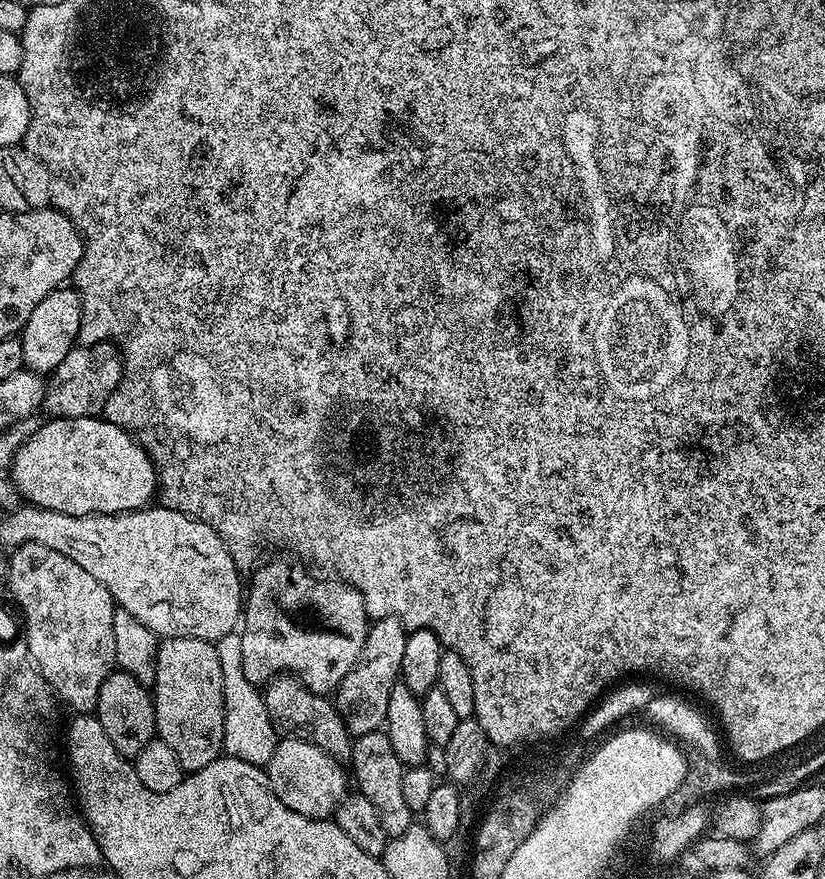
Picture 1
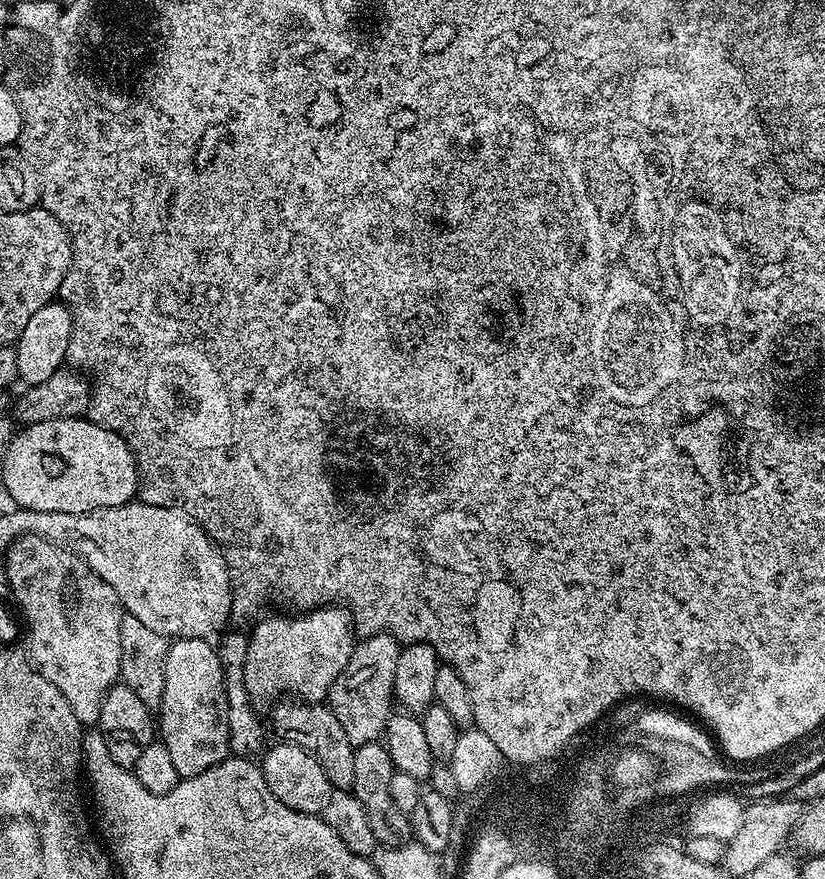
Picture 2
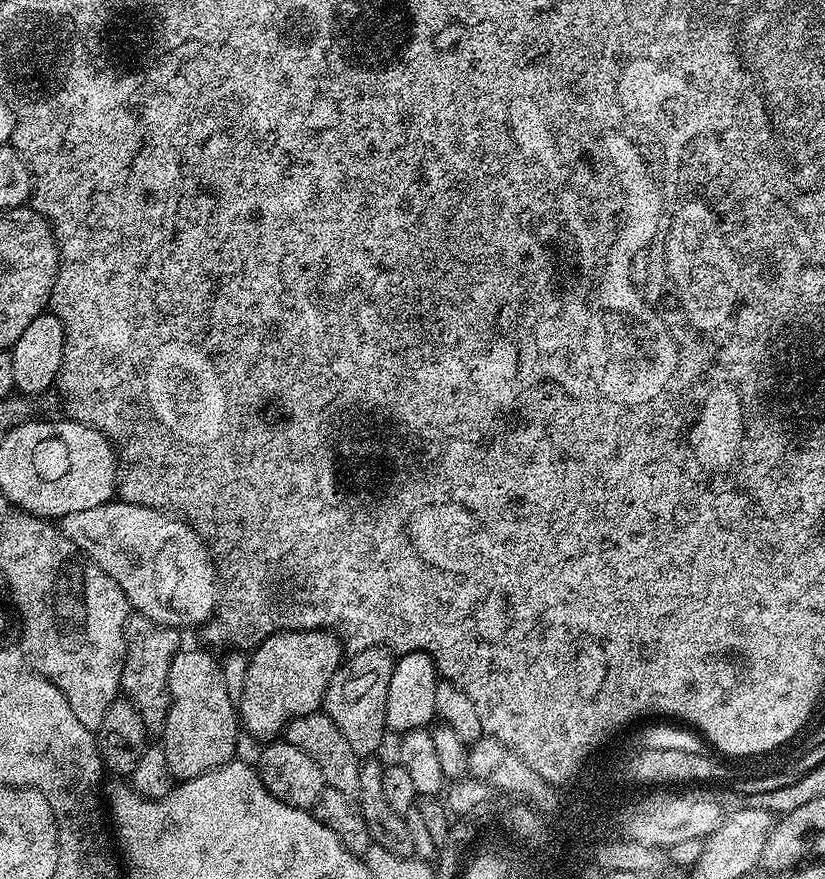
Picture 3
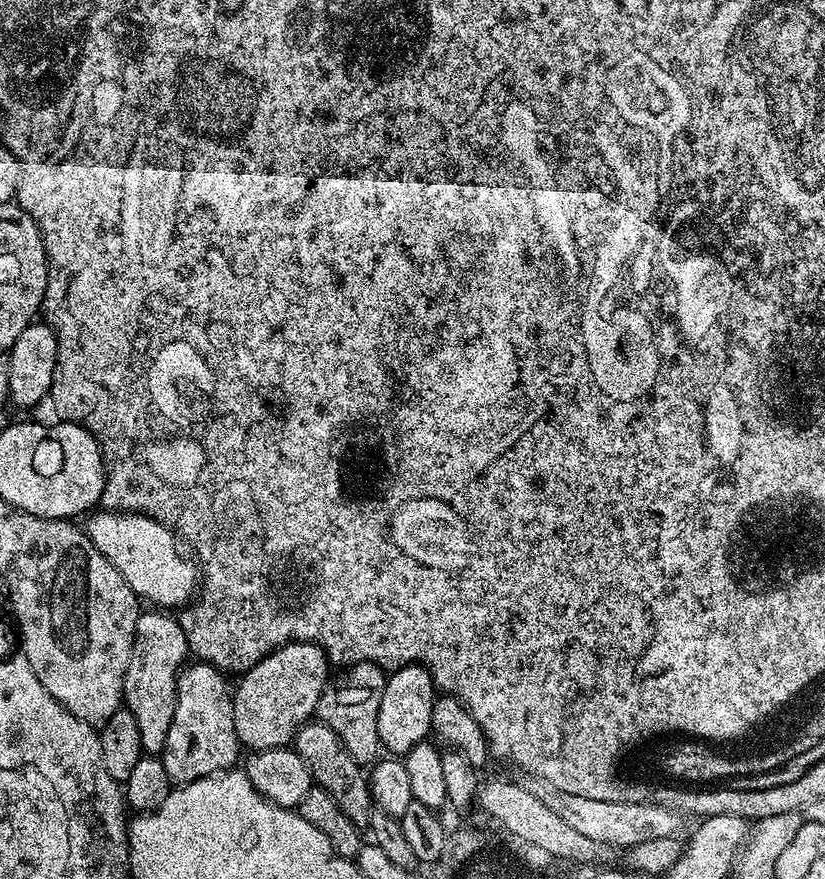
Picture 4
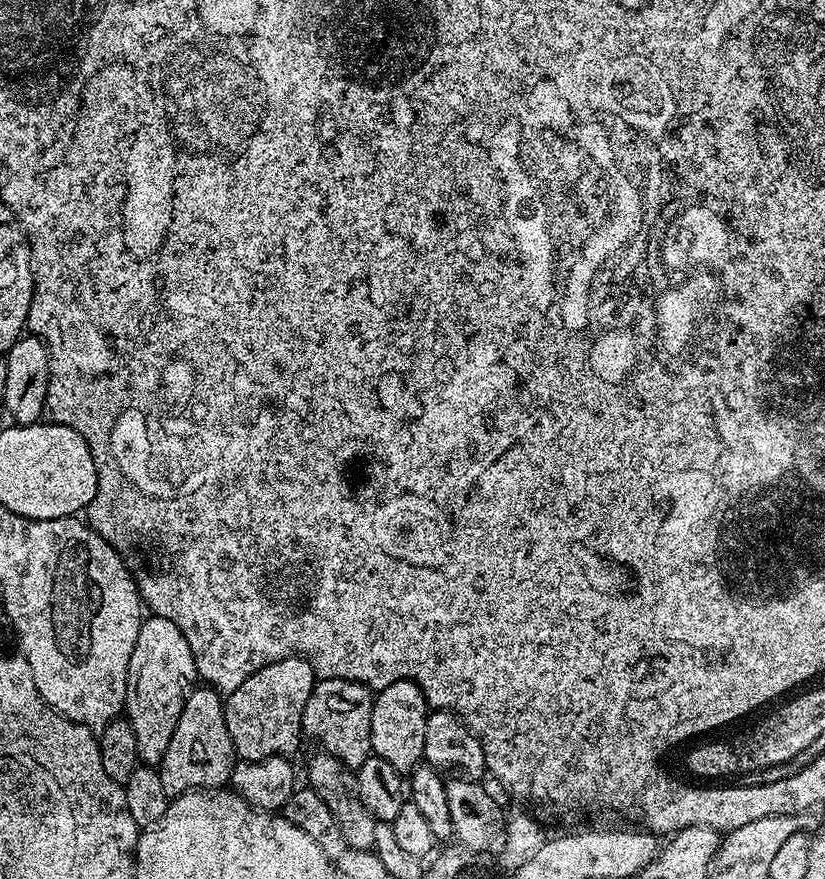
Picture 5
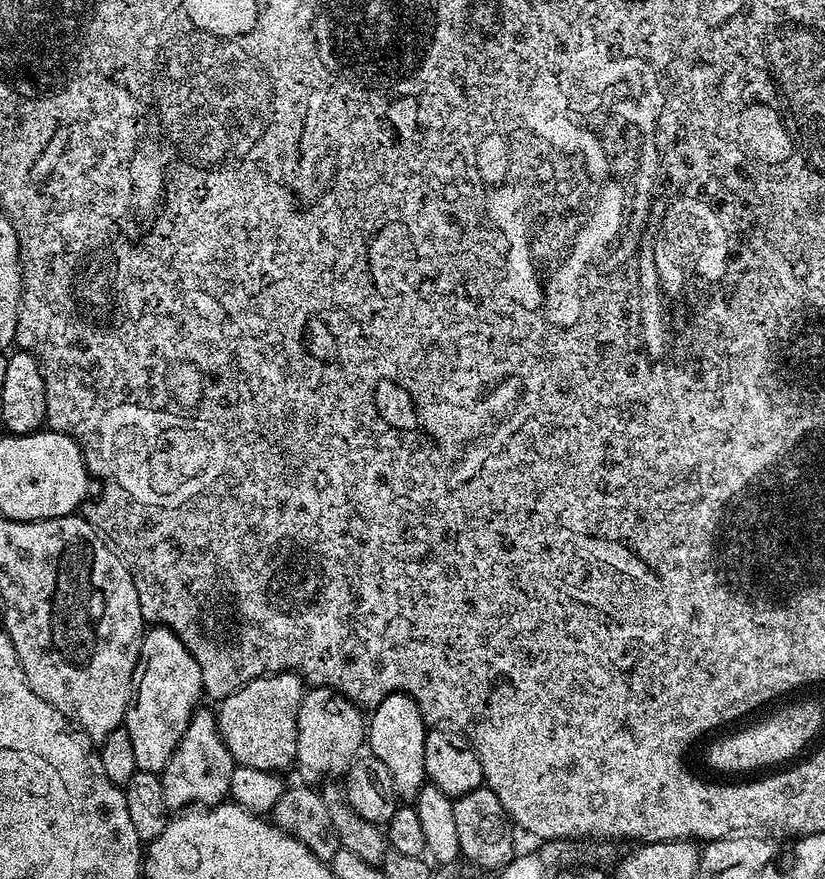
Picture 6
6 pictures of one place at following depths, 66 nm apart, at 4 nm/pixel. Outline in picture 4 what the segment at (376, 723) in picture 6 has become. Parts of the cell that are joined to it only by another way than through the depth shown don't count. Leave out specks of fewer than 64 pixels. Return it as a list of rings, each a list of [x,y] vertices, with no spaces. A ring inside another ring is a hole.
[[[420,664],[402,666],[385,679],[382,702],[378,706],[378,738],[385,753],[402,758],[414,750],[414,746],[429,739],[432,731],[432,701],[437,695],[438,689],[430,674]]]

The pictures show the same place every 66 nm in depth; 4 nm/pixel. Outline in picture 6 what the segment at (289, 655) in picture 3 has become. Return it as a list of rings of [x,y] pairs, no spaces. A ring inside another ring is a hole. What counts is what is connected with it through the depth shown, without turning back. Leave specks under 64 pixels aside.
[[[275,672],[273,676],[254,678],[219,701],[215,709],[216,725],[237,765],[281,774],[295,765],[298,710],[305,691],[306,685],[296,672]]]

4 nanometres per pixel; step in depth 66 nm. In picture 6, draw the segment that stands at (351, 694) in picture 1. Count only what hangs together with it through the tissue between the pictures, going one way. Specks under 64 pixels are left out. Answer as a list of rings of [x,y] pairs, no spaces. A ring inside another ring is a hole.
[[[309,687],[305,691],[298,710],[298,750],[294,765],[305,785],[316,786],[347,773],[357,763],[359,756],[356,755],[365,744],[366,716],[360,705],[333,688]]]

